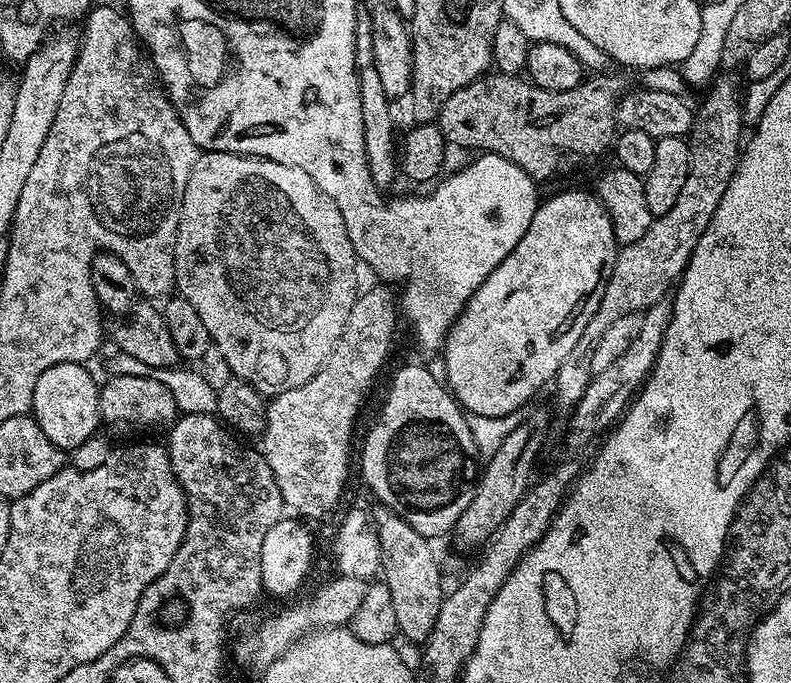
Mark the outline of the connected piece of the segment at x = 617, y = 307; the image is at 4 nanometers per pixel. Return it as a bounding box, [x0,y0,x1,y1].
[554,80,744,410]

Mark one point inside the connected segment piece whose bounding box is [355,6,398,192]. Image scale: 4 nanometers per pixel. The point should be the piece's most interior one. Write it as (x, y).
(378, 123)

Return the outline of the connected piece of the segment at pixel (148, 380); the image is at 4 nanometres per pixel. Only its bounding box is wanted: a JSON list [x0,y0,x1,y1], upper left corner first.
[99,374,180,438]

